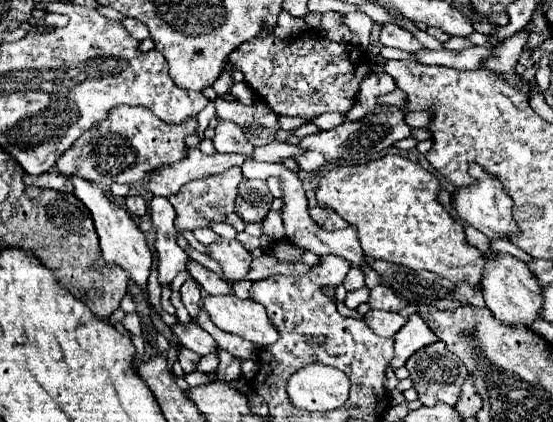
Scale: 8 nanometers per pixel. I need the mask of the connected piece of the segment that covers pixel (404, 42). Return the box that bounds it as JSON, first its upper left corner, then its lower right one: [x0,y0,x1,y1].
[380,23,424,53]

